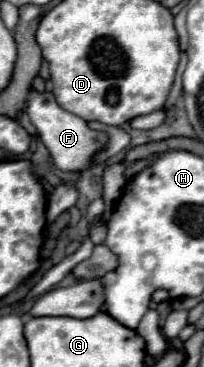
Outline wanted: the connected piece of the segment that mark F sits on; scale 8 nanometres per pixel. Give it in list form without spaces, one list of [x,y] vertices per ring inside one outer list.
[[[31,91],[31,99],[27,103],[27,115],[29,115],[31,123],[35,125],[41,141],[47,147],[47,151],[51,153],[53,163],[61,171],[83,171],[83,169],[87,169],[91,155],[97,153],[107,141],[105,133],[91,131],[81,117],[75,117],[73,113],[67,113],[65,109],[61,109],[57,105],[53,93],[47,93],[47,91],[45,93]]]

